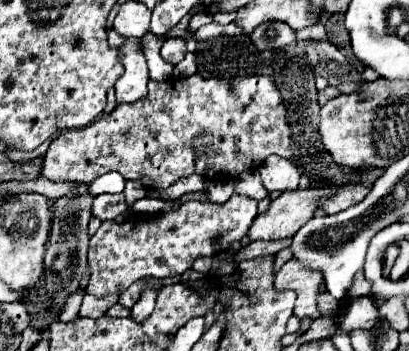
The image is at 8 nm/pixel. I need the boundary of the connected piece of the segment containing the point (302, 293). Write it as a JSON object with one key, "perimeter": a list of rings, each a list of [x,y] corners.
{"perimeter":[[[290,259],[276,273],[274,287],[296,291],[298,299],[296,299],[294,315],[298,319],[302,319],[302,317],[318,319],[320,313],[318,313],[318,307],[316,307],[316,297],[318,297],[318,287],[320,287],[322,279],[324,277],[318,269],[308,269],[308,267],[300,265],[296,259]]]}

